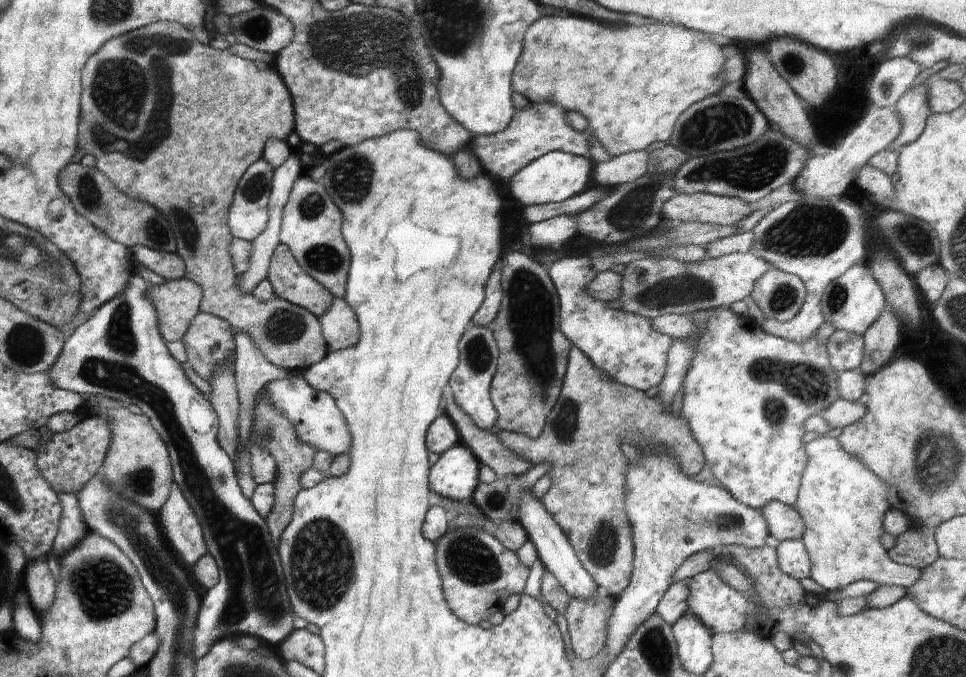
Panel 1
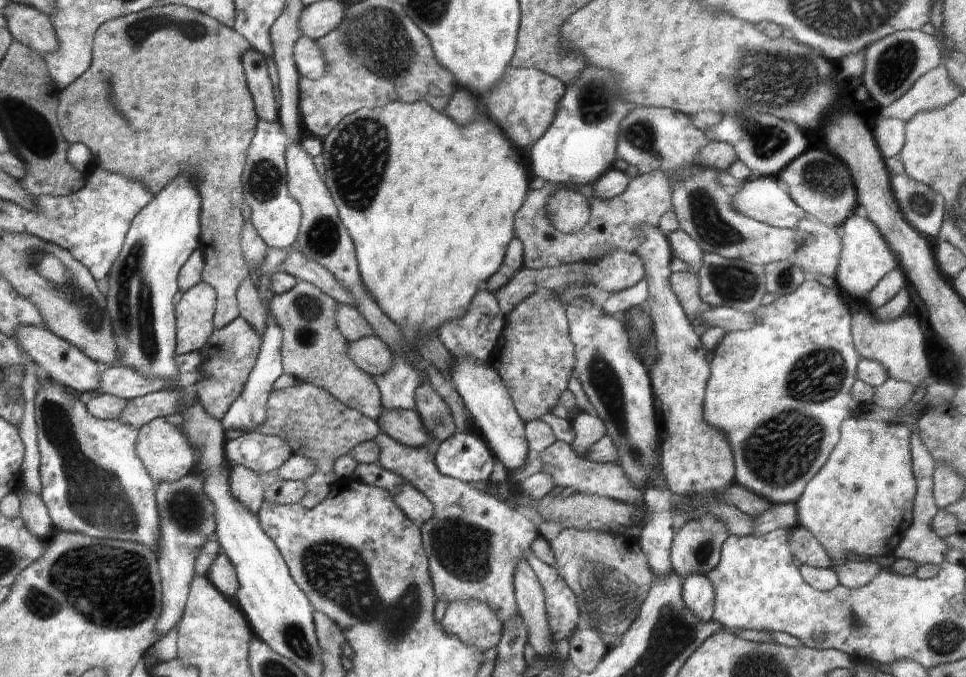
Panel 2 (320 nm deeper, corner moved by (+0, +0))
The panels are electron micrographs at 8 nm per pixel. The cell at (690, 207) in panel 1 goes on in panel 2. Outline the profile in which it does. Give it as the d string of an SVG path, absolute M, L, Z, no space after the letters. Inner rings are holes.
M755 176L747 179L744 186L732 190L732 208L746 218L779 228L796 228L802 218L810 216L794 203L783 184L776 177Z

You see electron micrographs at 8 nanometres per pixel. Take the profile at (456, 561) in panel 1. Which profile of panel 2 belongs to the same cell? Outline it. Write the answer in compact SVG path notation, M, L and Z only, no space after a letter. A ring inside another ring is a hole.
M462 598L450 602L441 624L446 634L476 646L484 653L496 647L502 639L502 620L498 618L496 608L486 604L486 600Z

